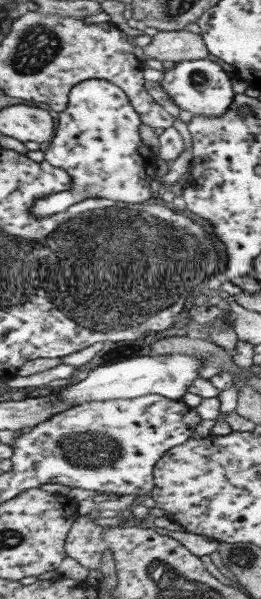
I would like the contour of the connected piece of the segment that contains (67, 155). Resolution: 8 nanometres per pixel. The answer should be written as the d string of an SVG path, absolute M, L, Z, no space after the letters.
M91 79L78 83L69 94L67 109L58 114L56 135L44 151L45 159L55 167L64 168L72 175L72 188L59 193L51 193L49 197L37 199L31 207L35 217L42 218L65 211L69 206L81 203L86 199L101 197L125 203L143 203L151 201L149 183L155 179L155 166L158 157L151 153L139 139L137 127L141 119L137 119L137 112L132 106L124 90L113 82L105 79Z

